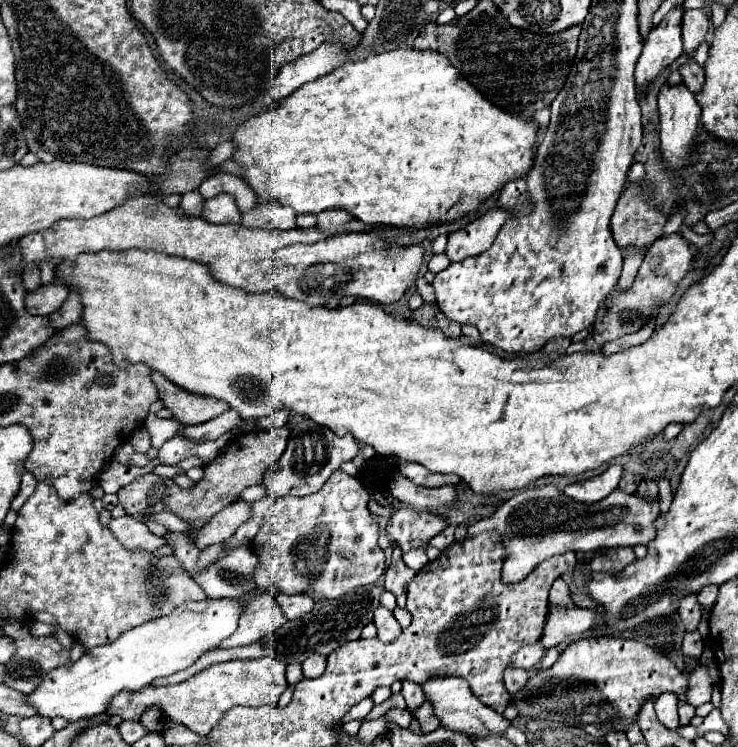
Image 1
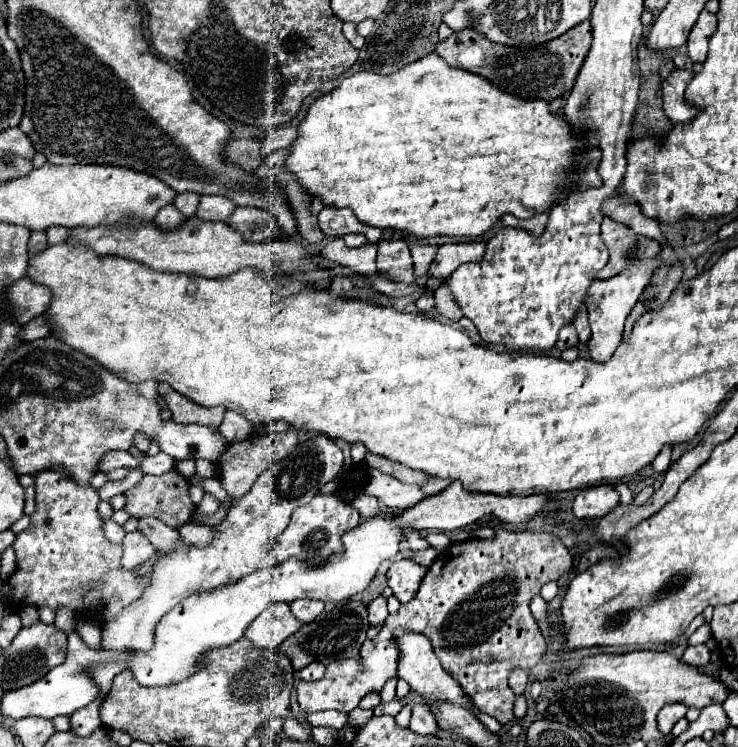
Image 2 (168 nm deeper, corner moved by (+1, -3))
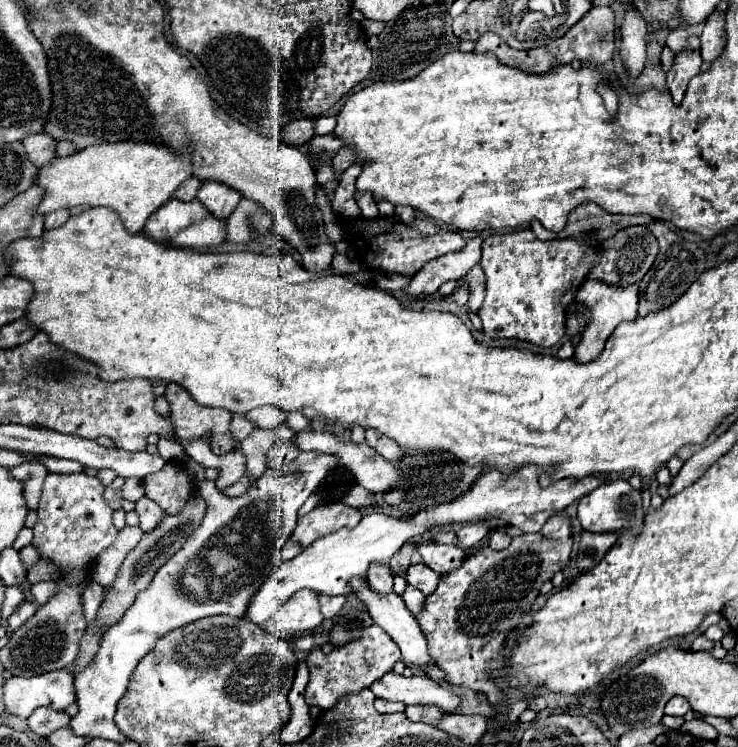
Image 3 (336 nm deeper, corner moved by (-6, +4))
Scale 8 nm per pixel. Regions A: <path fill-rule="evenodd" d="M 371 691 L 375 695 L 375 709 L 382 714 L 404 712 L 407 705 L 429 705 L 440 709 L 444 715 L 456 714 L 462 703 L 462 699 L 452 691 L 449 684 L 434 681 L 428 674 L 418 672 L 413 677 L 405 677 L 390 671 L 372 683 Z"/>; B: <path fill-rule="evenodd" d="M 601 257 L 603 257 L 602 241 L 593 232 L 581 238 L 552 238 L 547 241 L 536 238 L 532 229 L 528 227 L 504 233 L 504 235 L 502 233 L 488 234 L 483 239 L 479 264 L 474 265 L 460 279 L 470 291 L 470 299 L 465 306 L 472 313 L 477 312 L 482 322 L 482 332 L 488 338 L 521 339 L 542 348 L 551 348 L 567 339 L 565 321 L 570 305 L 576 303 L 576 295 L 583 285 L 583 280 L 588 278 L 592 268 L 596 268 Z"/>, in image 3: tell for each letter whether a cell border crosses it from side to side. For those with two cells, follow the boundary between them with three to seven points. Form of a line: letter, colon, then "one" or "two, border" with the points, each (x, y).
A: two, border (375, 698), (398, 700), (406, 706)
B: two, border (479, 264), (484, 276), (484, 296), (477, 312)

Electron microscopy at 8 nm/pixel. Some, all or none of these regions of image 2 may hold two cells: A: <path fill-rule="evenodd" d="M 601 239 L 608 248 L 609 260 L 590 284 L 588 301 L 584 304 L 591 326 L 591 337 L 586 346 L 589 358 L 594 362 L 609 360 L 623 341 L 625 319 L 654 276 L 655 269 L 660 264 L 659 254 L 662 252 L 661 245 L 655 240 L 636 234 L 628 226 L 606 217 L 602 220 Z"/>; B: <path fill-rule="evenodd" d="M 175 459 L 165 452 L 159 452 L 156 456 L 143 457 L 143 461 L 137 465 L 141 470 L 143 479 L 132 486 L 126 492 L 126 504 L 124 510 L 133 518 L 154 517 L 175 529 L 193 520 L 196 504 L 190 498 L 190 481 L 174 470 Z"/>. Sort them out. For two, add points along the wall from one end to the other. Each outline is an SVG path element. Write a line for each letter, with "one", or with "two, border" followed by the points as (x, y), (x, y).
A: two, border (658, 257), (634, 260), (616, 275), (605, 279), (596, 279)
B: two, border (173, 470), (170, 469), (161, 475), (144, 475)

